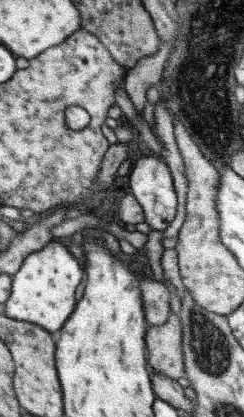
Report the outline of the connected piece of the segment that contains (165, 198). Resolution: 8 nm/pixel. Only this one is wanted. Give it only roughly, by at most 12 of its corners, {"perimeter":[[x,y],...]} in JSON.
{"perimeter":[[140,158],[127,192],[144,222],[165,231],[177,214],[174,179],[165,160]]}

